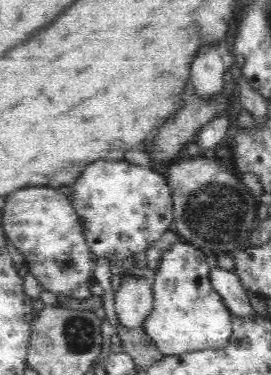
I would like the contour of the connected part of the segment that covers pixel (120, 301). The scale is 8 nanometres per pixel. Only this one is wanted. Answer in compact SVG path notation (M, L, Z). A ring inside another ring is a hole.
M125 276L115 291L114 306L118 322L128 328L143 327L145 318L152 311L154 281L151 278Z

